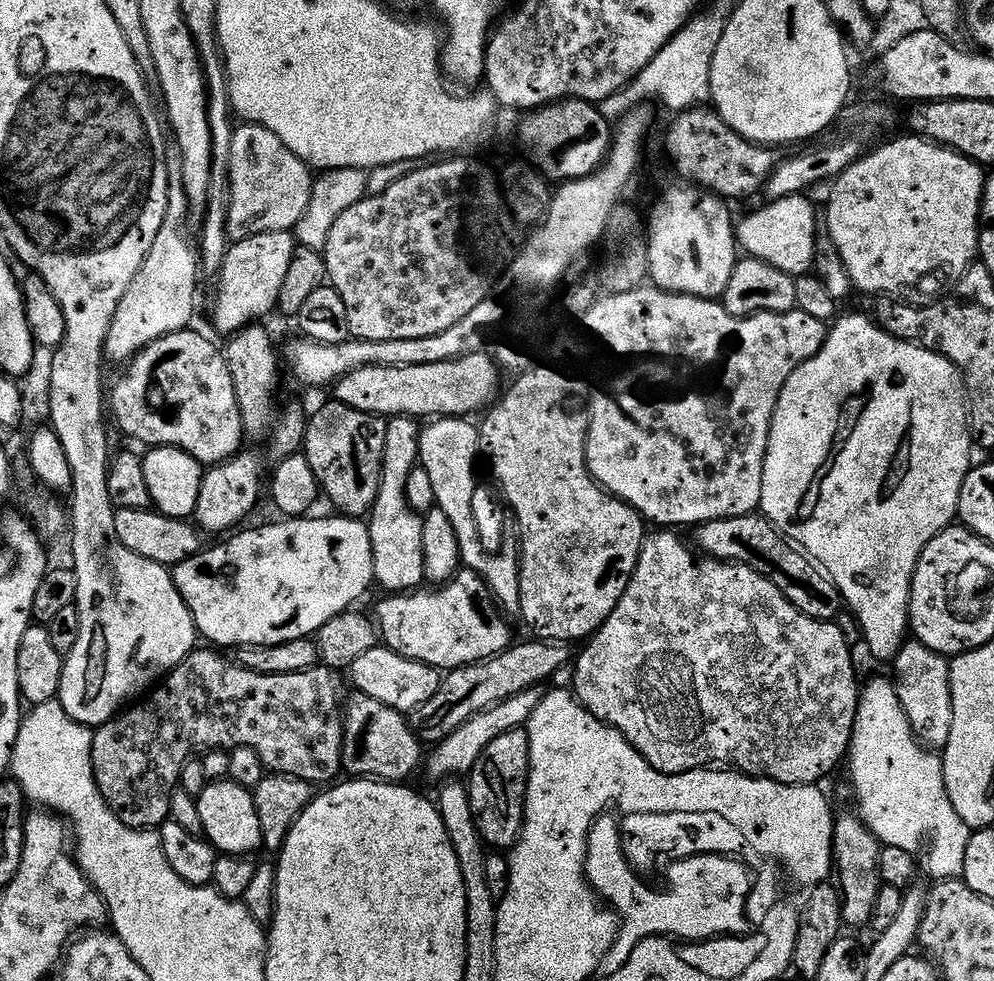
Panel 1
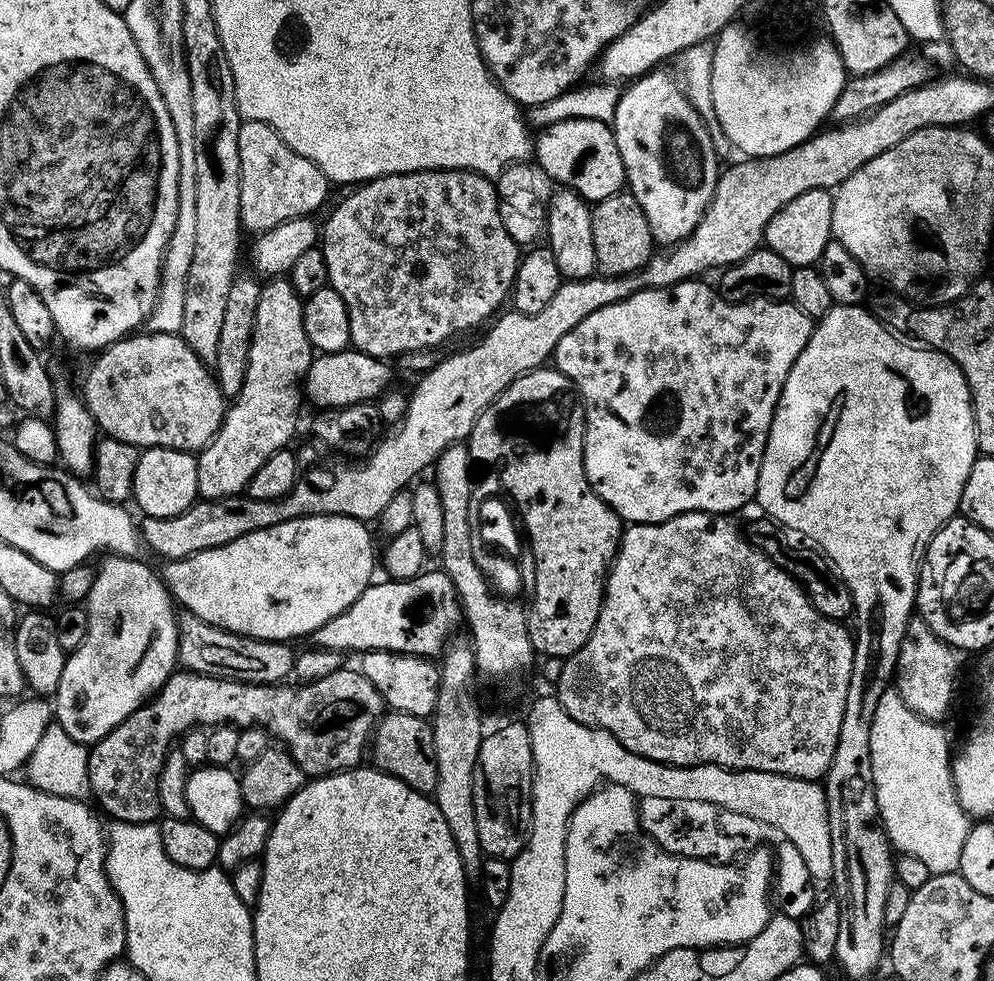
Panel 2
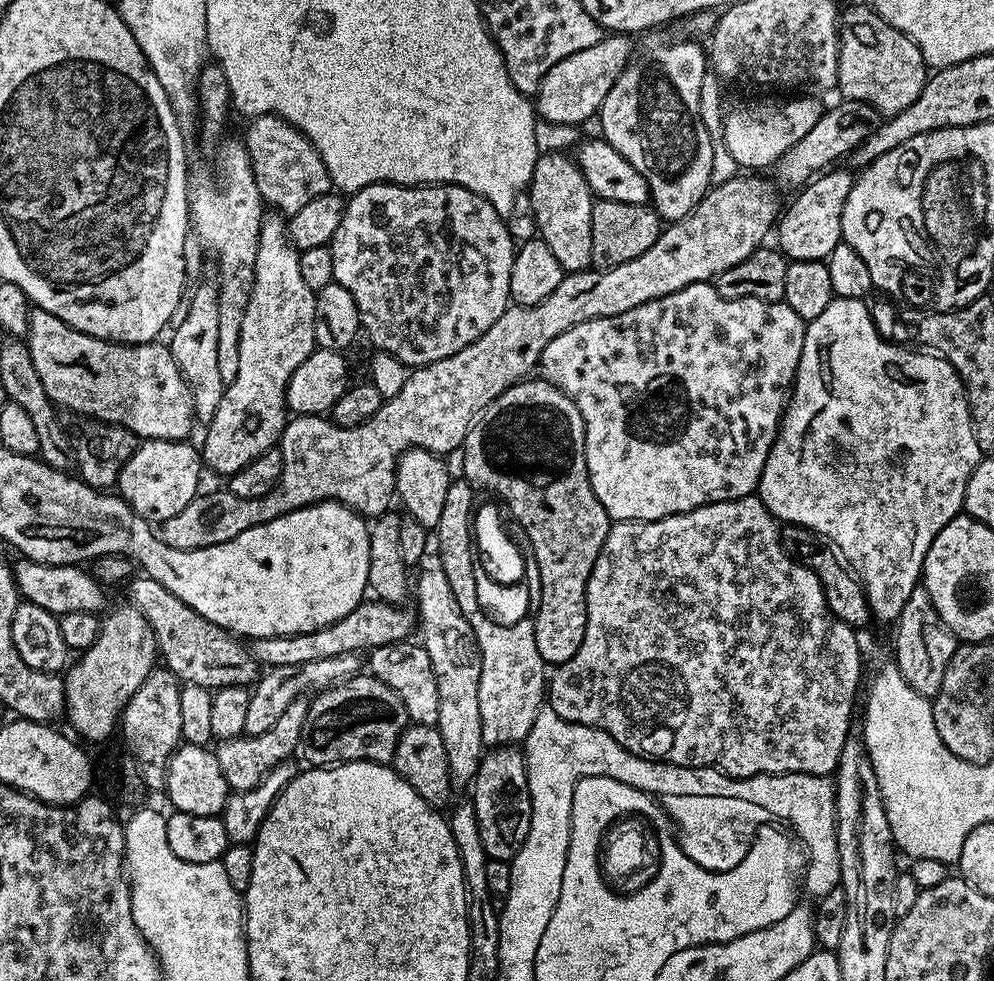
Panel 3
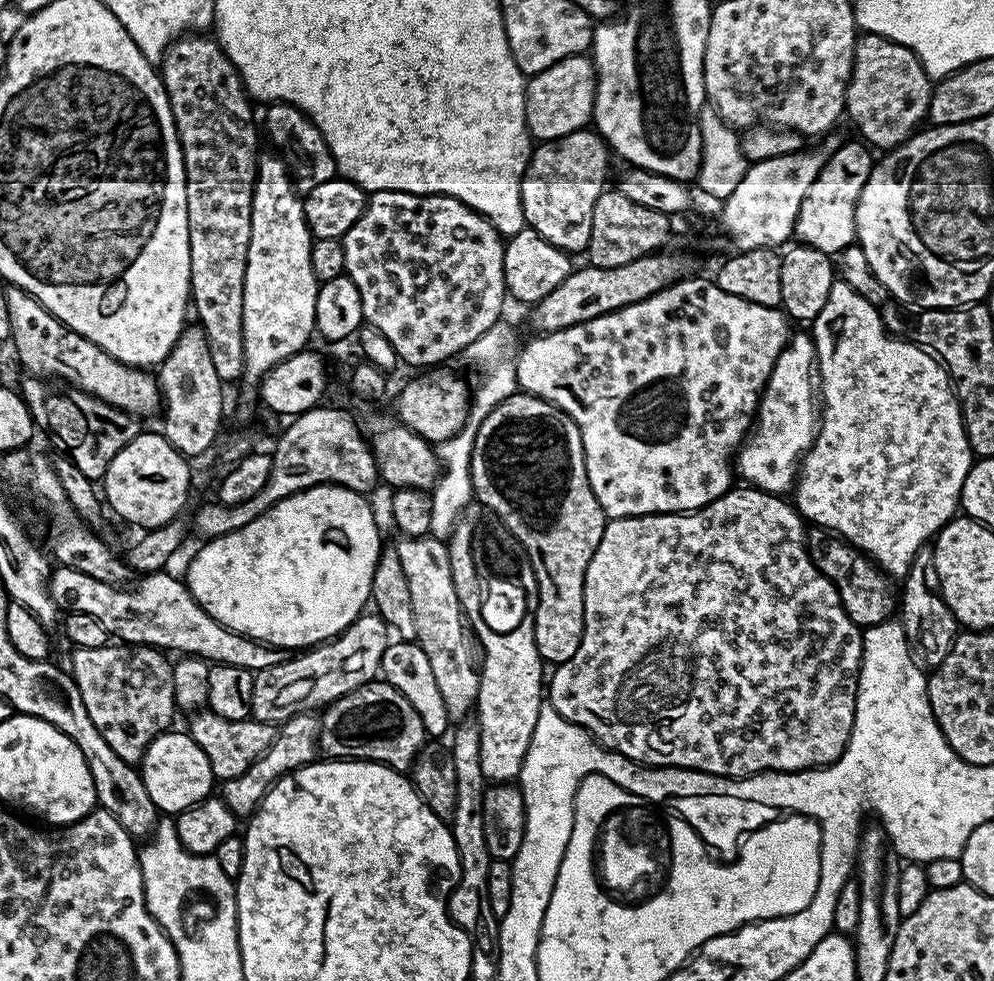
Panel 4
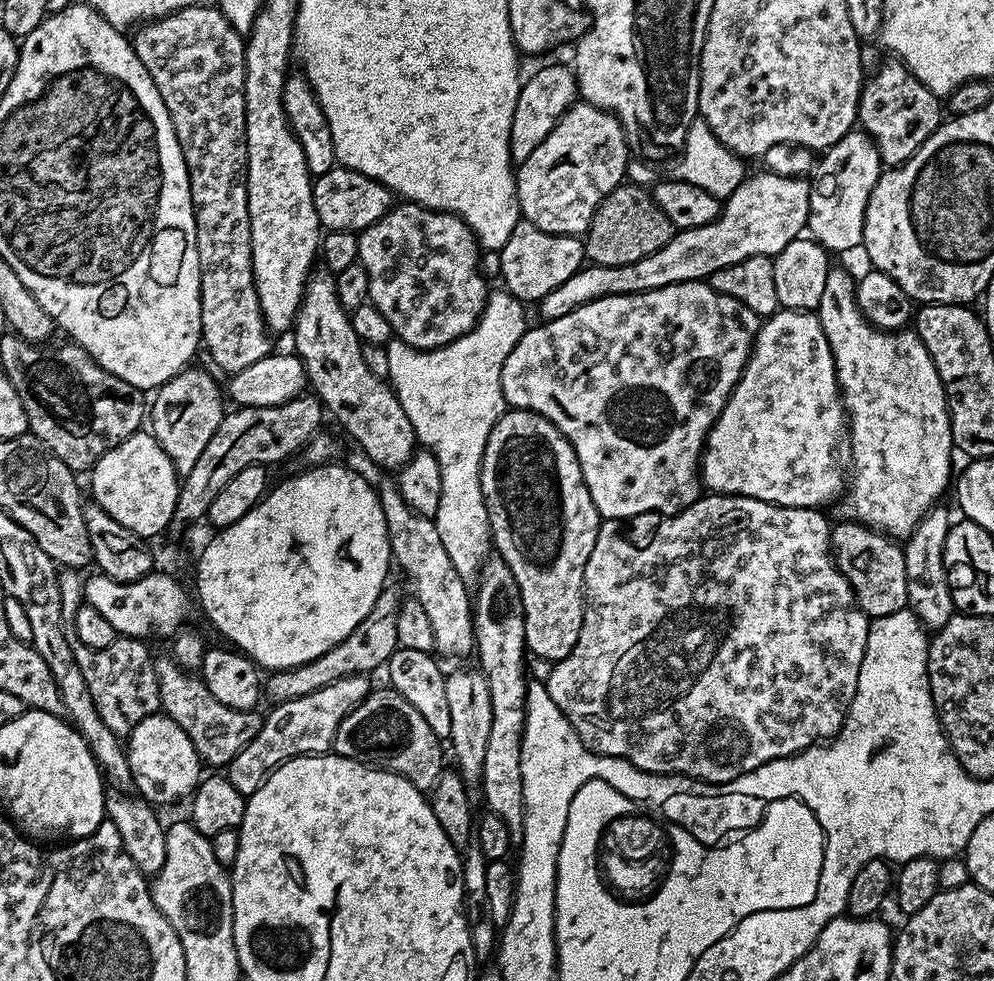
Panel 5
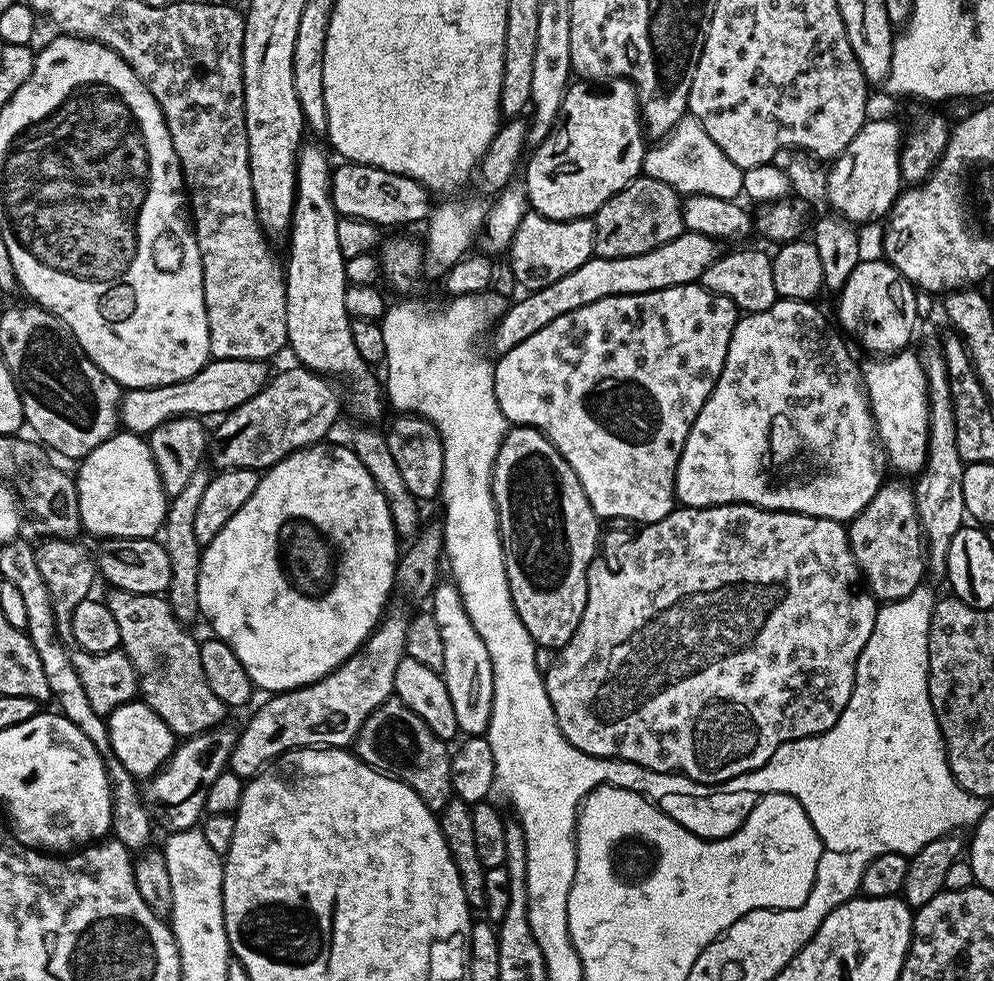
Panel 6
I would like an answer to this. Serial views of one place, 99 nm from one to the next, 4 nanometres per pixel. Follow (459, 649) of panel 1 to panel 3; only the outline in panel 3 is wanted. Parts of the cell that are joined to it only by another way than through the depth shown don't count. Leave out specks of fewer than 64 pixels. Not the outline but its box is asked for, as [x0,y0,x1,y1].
[250,598,417,668]

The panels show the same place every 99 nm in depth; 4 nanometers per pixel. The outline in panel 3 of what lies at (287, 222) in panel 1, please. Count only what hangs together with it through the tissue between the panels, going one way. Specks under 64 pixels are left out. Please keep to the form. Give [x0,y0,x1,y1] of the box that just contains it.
[242,114,333,218]

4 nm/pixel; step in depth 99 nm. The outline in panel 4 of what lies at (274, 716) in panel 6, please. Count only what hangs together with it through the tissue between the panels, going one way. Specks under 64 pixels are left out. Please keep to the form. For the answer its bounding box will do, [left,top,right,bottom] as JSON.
[218,711,320,818]

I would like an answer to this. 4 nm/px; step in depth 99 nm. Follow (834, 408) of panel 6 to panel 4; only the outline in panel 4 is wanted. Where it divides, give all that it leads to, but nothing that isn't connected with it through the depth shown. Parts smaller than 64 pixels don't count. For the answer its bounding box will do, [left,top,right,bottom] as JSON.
[734,331,818,494]

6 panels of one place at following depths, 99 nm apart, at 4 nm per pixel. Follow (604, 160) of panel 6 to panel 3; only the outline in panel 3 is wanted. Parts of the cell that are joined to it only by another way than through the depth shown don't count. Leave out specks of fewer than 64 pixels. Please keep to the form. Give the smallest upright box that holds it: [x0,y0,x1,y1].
[526,152,594,273]

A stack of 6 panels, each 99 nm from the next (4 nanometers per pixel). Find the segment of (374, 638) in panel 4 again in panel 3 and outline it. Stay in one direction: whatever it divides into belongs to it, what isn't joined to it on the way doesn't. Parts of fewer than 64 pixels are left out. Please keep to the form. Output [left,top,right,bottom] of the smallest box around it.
[243,652,362,736]

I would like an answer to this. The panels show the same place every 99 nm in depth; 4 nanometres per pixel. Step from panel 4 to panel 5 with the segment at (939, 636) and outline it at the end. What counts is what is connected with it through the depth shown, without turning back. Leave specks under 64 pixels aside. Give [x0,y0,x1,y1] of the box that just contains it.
[902,506,954,630]

